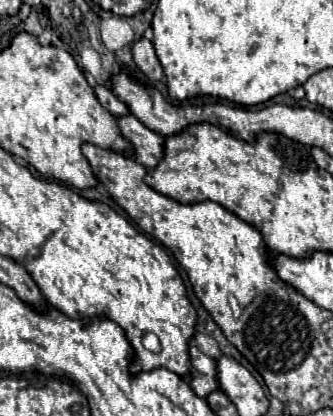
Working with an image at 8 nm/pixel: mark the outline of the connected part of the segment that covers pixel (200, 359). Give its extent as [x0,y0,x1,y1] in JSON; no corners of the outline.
[189,345,219,399]

